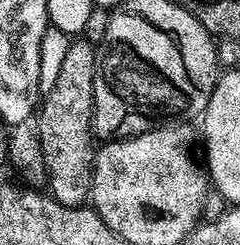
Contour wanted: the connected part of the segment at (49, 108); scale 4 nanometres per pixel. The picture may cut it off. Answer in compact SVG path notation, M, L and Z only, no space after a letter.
M72 40L63 59L62 68L59 69L58 80L43 95L38 106L42 154L48 173L46 186L51 197L63 206L84 206L92 192L92 169L96 167L98 149L92 129L92 81L97 61L98 50L93 43L87 40Z

